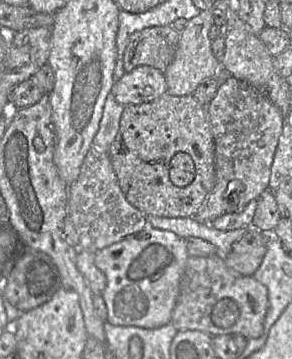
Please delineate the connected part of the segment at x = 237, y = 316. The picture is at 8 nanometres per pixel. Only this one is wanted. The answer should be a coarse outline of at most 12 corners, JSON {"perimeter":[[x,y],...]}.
{"perimeter":[[217,254],[189,256],[170,324],[263,333],[268,290]]}

